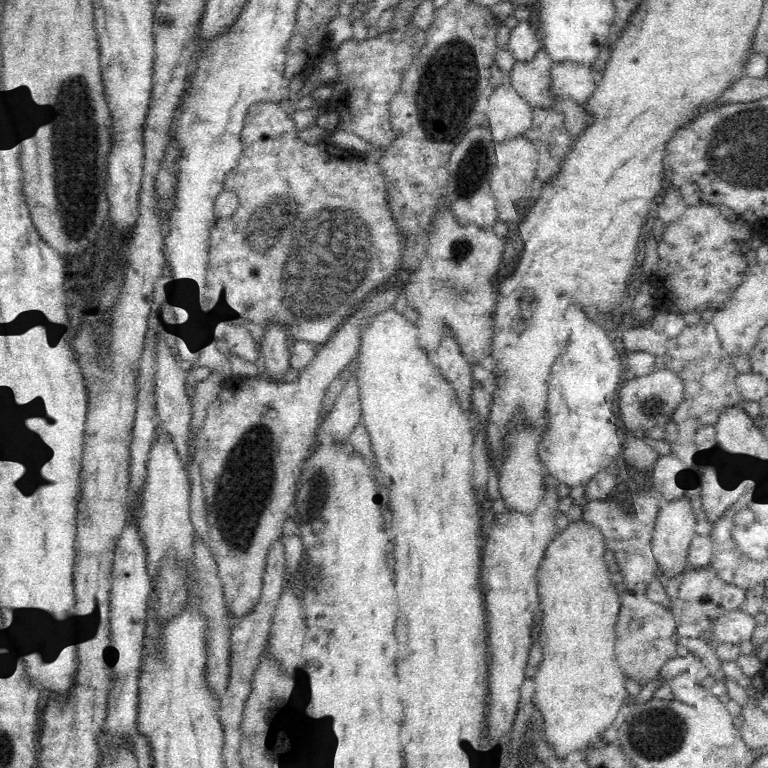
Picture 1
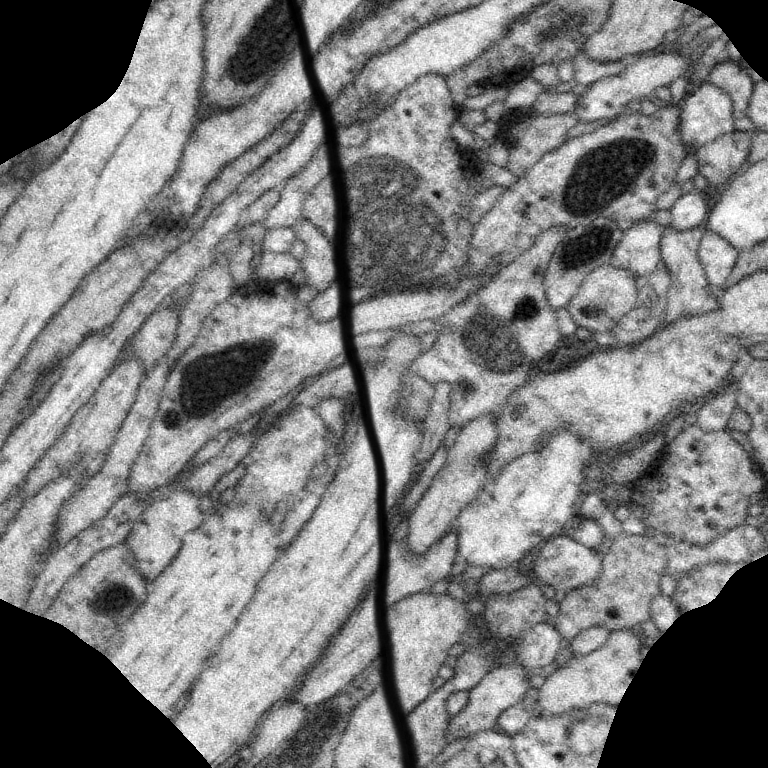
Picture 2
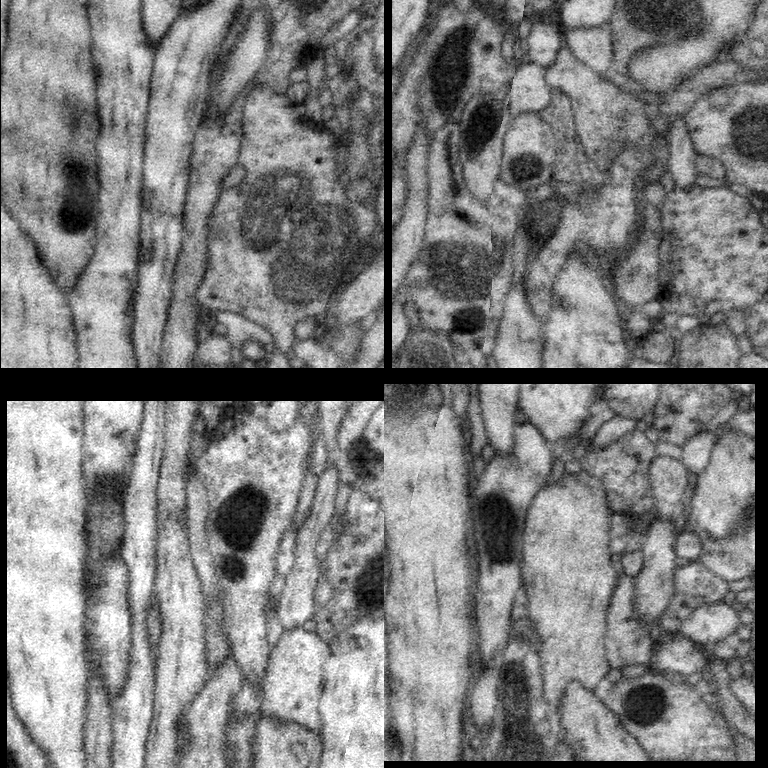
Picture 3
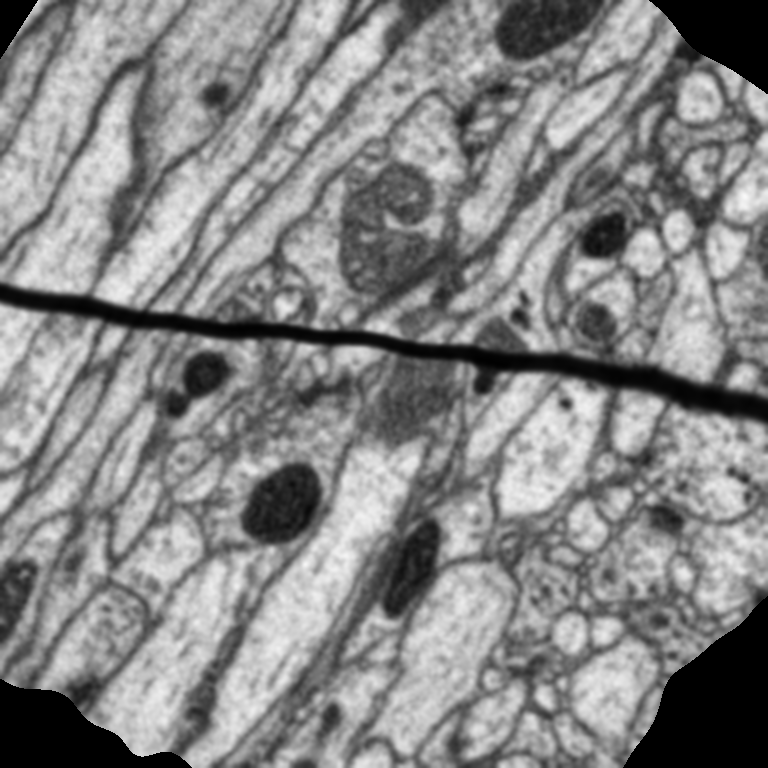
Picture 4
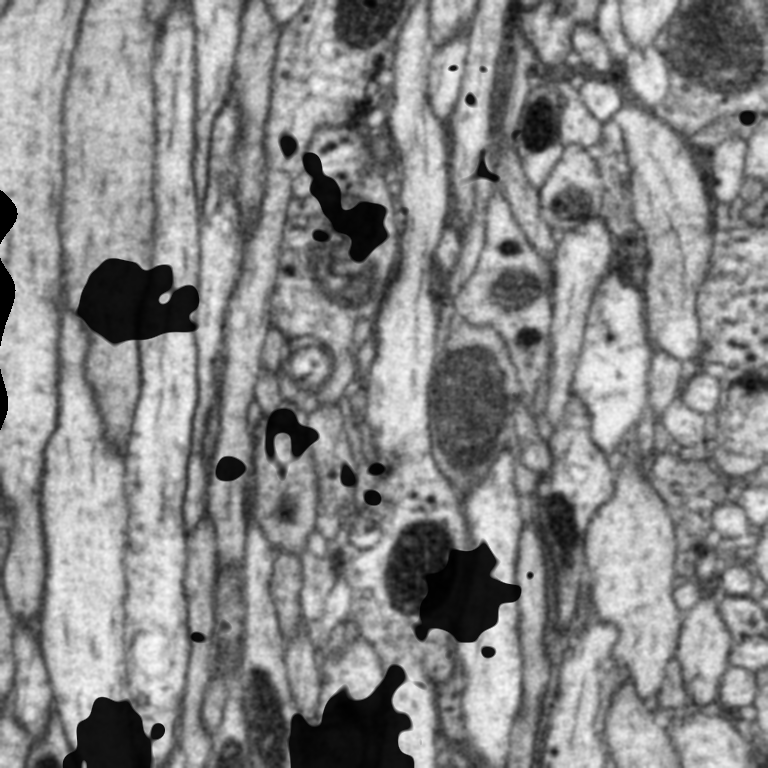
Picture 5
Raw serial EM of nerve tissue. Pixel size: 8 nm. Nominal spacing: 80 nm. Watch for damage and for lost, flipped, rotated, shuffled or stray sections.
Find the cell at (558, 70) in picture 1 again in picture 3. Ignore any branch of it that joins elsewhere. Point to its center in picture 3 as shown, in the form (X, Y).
(594, 46)

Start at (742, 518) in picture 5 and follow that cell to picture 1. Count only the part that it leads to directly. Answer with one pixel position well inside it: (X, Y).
(669, 472)

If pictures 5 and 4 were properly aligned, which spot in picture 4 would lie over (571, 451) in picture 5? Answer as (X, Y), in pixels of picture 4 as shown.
(473, 487)

